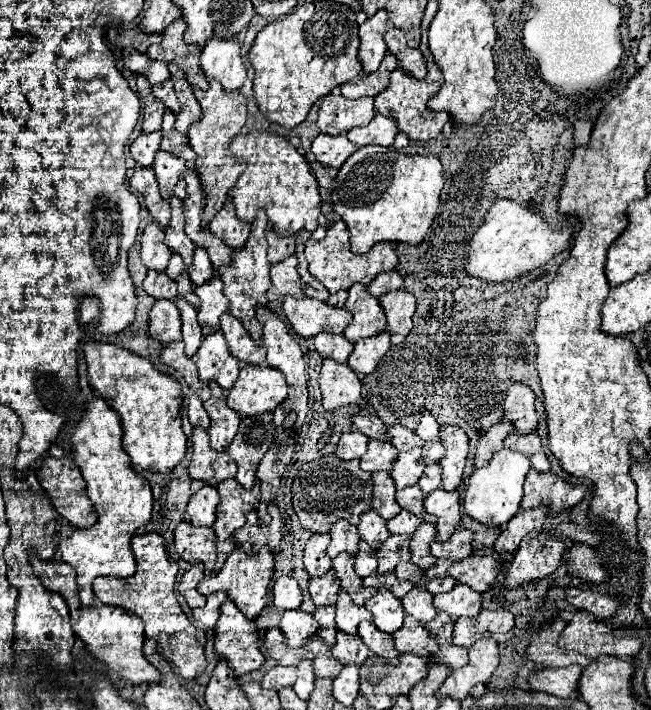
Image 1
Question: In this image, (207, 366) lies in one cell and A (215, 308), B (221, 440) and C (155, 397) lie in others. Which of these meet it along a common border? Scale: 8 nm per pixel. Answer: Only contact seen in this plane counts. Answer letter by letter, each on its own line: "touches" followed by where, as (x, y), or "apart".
A: touches (212, 333)
B: touches (217, 384)
C: apart

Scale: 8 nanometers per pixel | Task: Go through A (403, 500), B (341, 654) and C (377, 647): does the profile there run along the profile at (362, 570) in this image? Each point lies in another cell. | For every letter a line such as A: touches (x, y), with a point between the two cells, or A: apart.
A: apart
B: apart
C: apart

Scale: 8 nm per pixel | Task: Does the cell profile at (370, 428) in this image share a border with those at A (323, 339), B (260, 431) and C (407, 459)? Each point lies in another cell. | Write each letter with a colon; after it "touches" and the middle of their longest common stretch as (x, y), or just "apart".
A: apart
B: apart
C: apart

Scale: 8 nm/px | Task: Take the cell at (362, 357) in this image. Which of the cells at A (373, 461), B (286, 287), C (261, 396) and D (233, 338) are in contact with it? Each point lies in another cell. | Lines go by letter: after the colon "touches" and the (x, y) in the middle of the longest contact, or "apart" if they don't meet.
A: apart
B: apart
C: apart
D: apart

